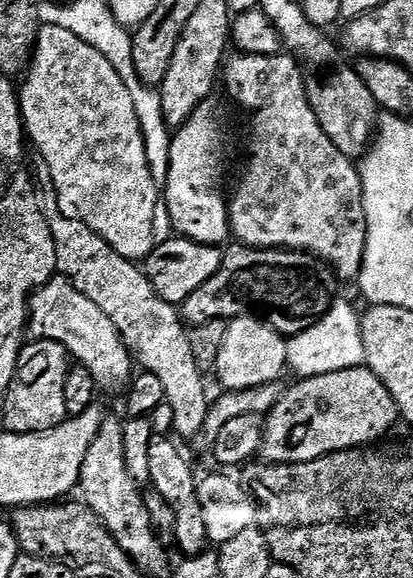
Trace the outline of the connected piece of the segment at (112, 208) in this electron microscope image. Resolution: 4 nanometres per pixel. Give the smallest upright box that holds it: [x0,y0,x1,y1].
[18,24,162,260]

